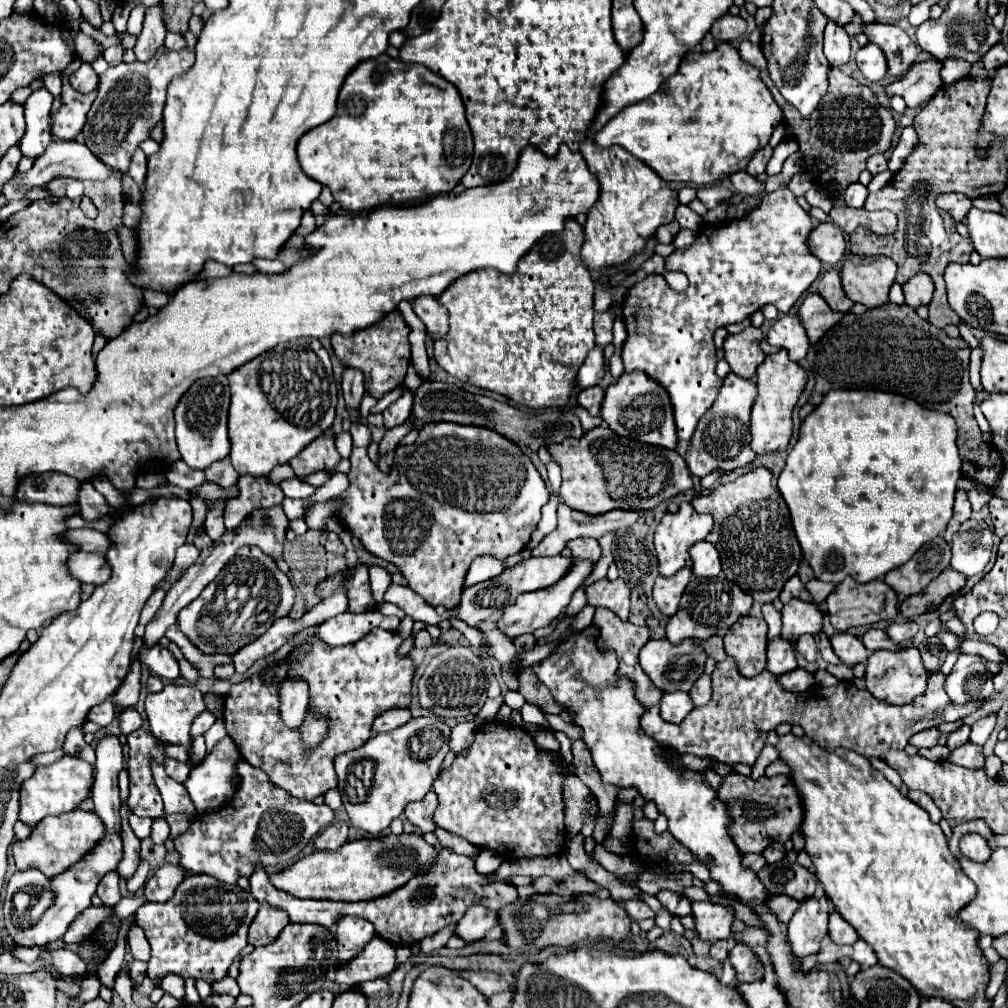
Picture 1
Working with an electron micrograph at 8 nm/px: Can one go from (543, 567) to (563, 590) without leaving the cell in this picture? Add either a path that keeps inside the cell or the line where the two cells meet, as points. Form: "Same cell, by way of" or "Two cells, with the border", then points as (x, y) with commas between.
Two cells, with the border (497, 619), (502, 617), (504, 609), (512, 606), (521, 594), (534, 592), (558, 582), (567, 573), (572, 558)

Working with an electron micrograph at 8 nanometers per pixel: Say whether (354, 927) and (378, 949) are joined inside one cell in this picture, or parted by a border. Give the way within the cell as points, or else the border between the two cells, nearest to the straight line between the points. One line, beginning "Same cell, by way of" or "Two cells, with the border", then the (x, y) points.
Two cells, with the border (337, 964), (347, 963), (349, 960), (351, 960), (351, 958), (357, 956), (357, 954), (359, 954), (359, 952), (361, 952), (361, 950), (376, 935)

